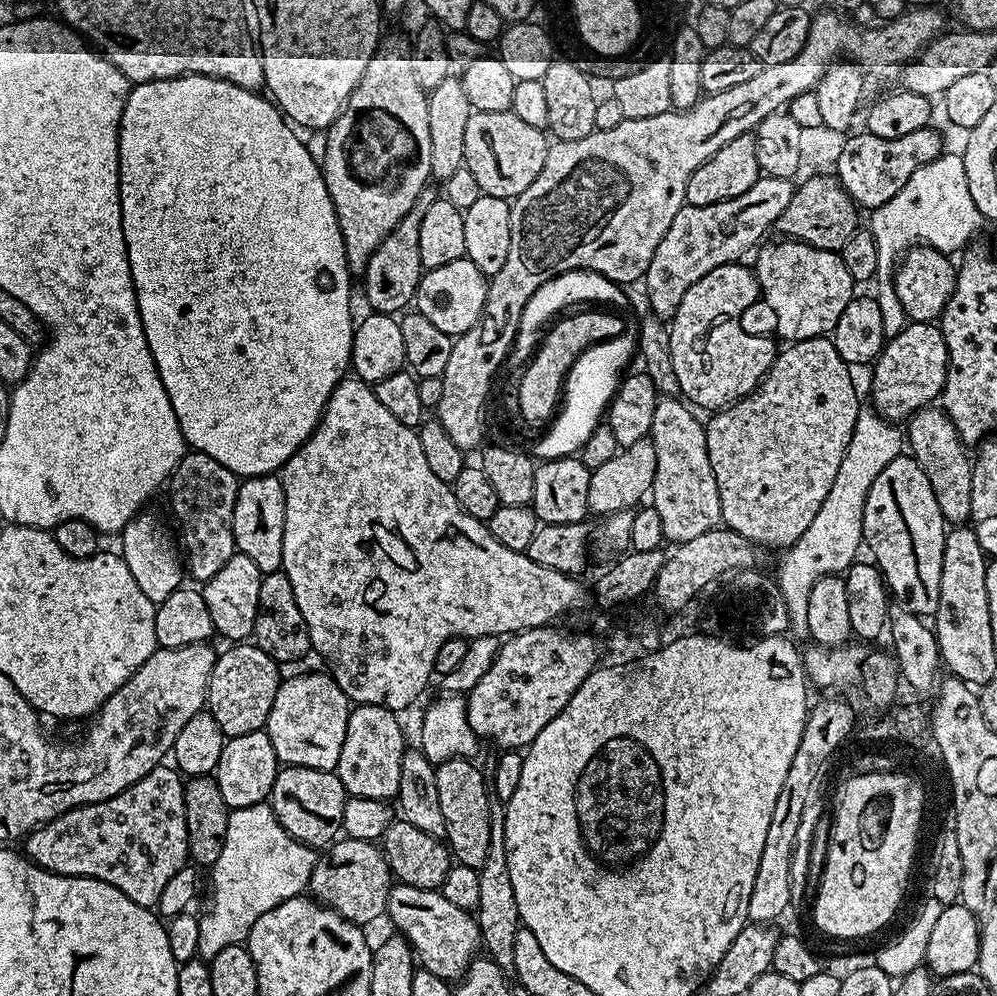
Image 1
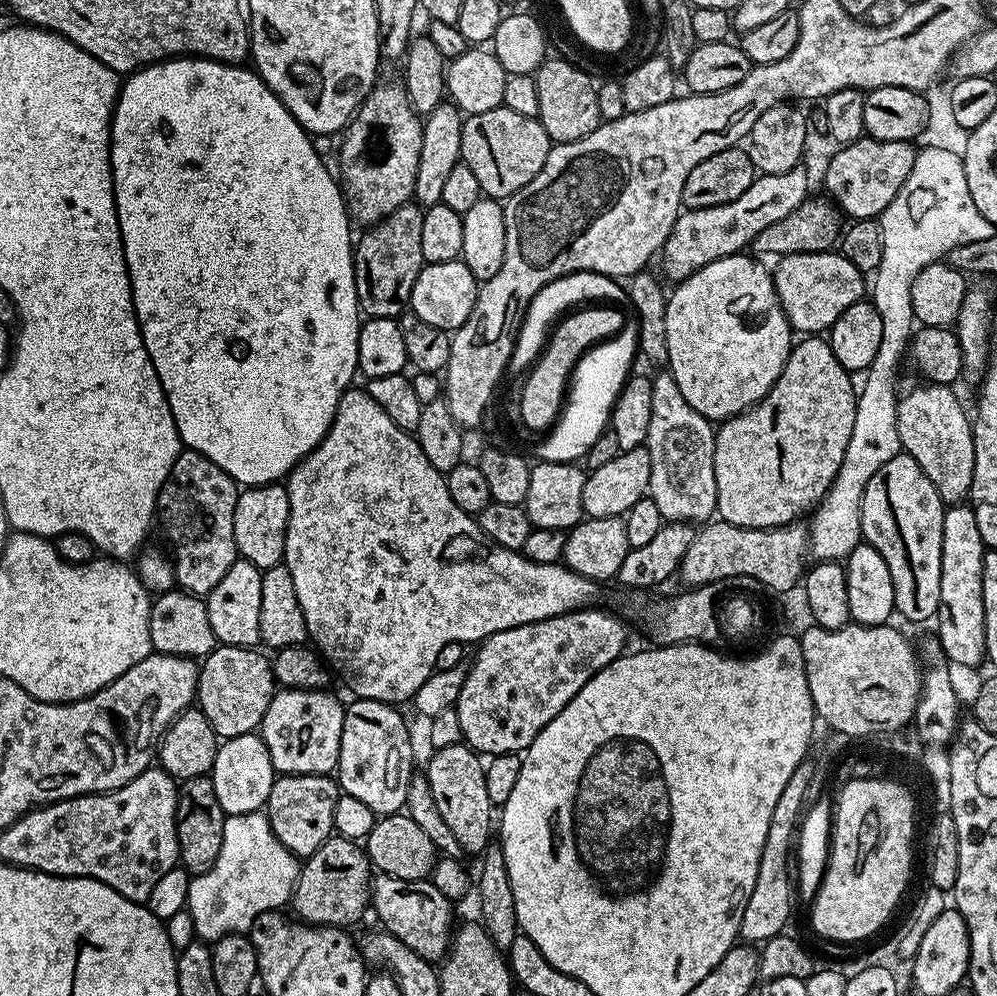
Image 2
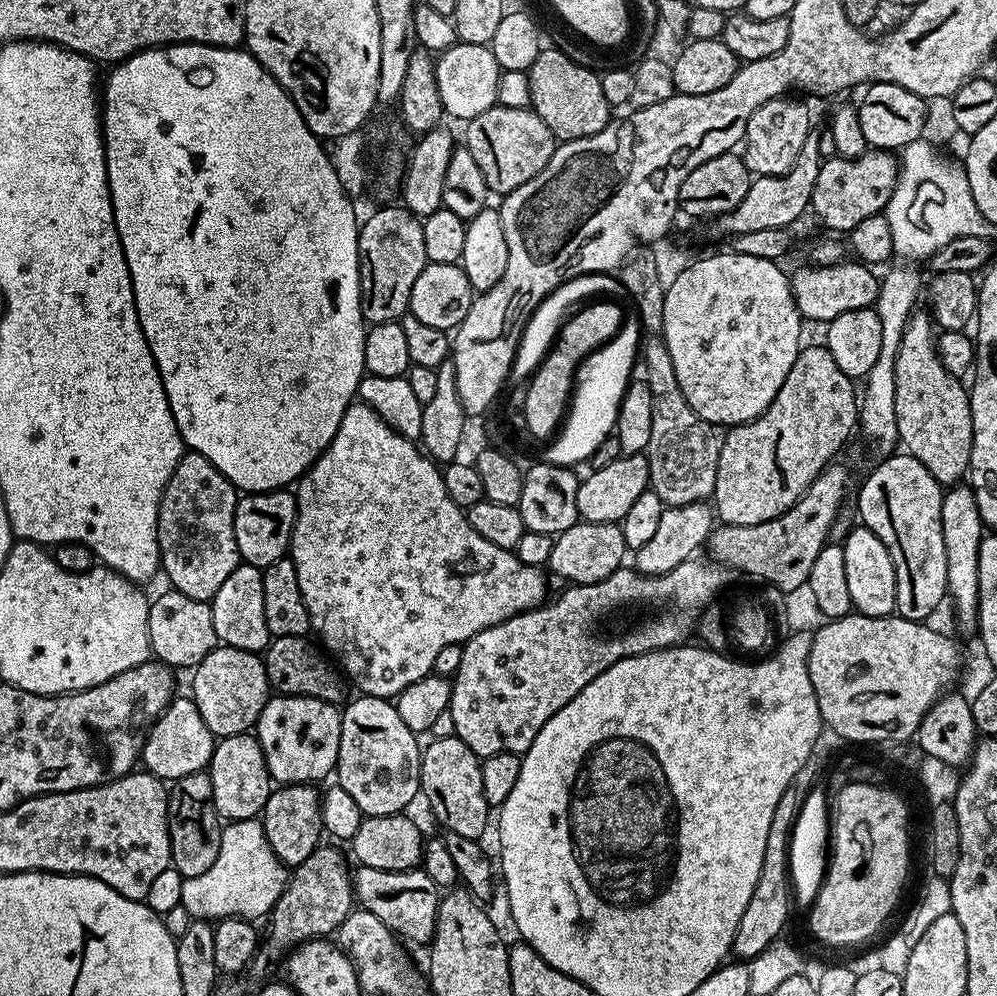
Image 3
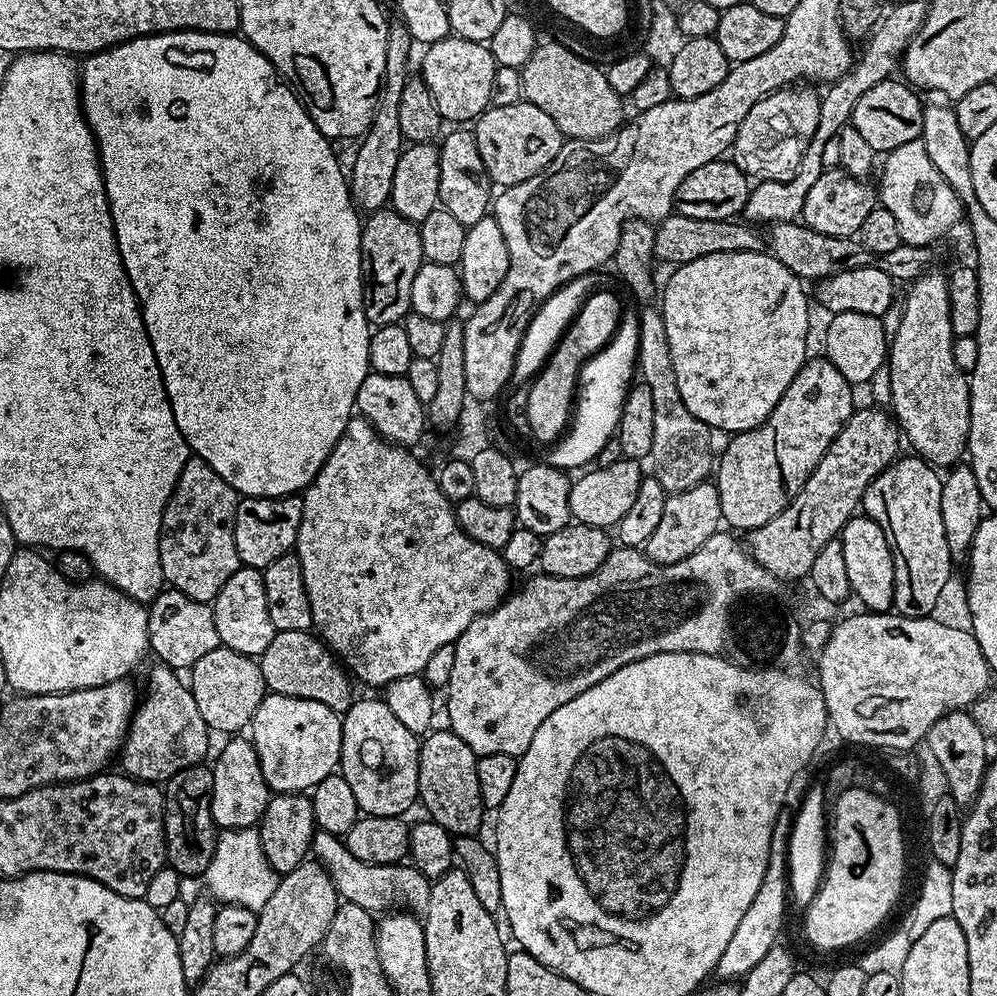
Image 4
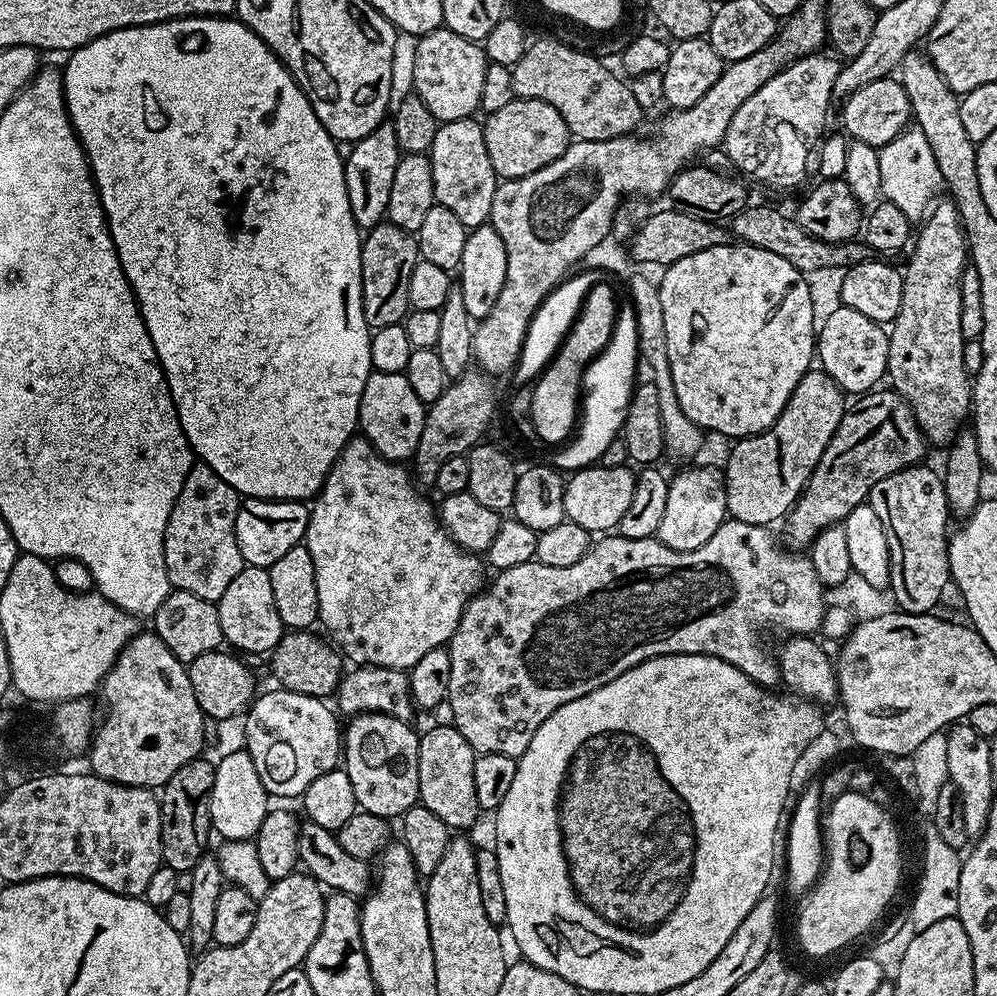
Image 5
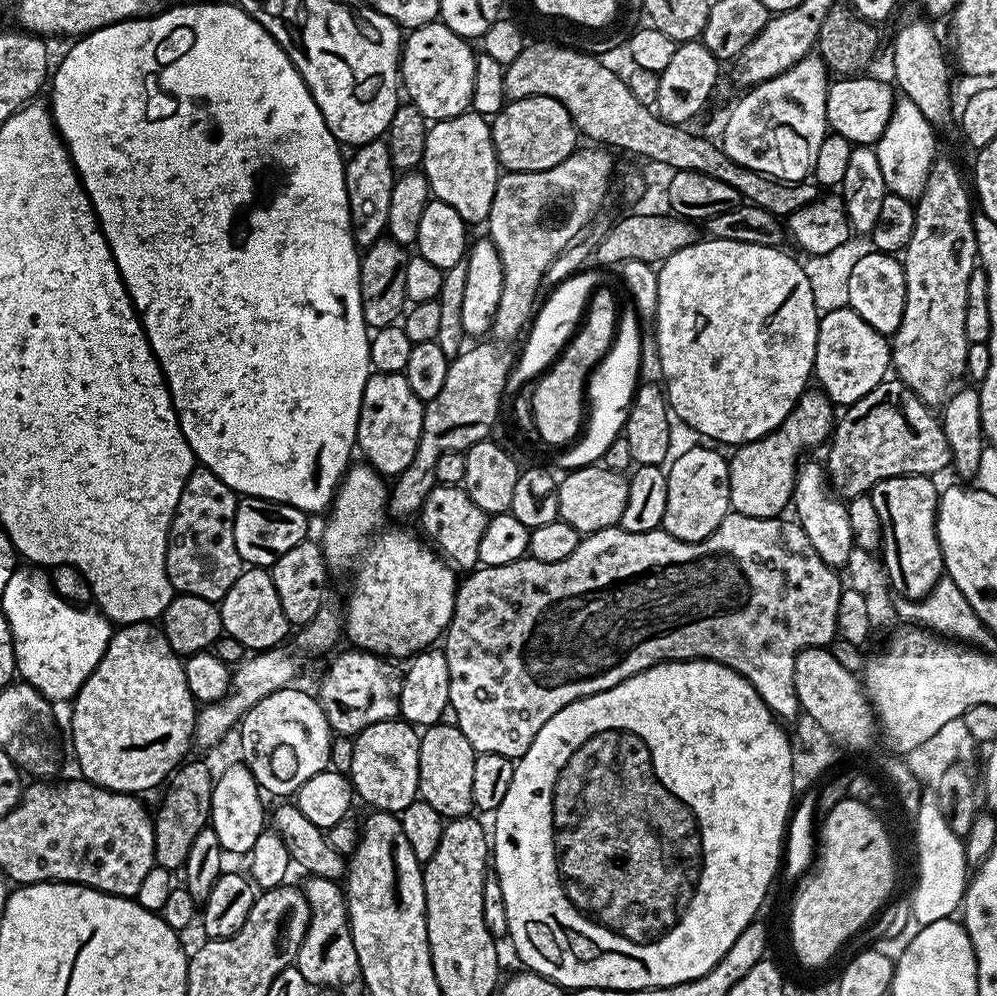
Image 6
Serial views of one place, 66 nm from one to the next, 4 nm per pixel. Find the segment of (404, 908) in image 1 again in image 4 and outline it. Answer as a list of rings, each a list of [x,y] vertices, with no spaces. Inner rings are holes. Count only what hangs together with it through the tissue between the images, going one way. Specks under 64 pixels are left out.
[[[319,830],[312,835],[311,855],[316,863],[330,874],[341,901],[354,906],[362,906],[362,910],[373,914],[384,914],[389,910],[403,908],[420,914],[428,907],[432,884],[417,868],[405,866],[403,863],[371,864],[362,862],[358,858],[354,858],[354,854],[350,854],[347,843],[341,837]]]

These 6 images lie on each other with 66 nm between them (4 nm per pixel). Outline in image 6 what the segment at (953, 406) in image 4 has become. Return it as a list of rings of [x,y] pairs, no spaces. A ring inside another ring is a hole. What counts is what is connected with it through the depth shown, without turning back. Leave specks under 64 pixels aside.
[[[940,154],[933,160],[932,169],[926,178],[926,186],[915,201],[914,207],[916,210],[914,234],[910,234],[908,247],[902,253],[906,278],[906,306],[902,322],[890,340],[891,367],[899,380],[923,404],[936,406],[949,395],[950,389],[957,383],[955,380],[960,375],[963,377],[966,372],[969,348],[966,338],[966,298],[970,278],[978,268],[976,235],[972,226],[974,200],[970,195],[970,184],[969,181],[968,184],[964,181],[959,166],[950,157]]]

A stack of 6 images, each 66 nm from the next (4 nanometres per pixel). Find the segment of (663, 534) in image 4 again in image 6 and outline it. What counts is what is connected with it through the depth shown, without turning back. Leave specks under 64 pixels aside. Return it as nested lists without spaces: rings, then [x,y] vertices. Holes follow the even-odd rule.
[[[712,446],[688,448],[667,465],[668,489],[663,529],[682,542],[702,542],[718,530],[722,518],[732,507],[730,502],[730,460]],[[713,448],[713,449],[712,449]],[[673,463],[673,464],[672,464]],[[672,464],[672,465],[671,465]]]

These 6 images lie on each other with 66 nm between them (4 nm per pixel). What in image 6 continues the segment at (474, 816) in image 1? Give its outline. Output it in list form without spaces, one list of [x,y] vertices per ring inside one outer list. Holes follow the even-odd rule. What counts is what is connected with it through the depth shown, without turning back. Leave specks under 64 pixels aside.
[[[432,724],[420,732],[418,766],[420,767],[419,799],[424,800],[445,818],[467,816],[473,811],[474,762],[477,750],[470,746],[466,734],[454,725]]]

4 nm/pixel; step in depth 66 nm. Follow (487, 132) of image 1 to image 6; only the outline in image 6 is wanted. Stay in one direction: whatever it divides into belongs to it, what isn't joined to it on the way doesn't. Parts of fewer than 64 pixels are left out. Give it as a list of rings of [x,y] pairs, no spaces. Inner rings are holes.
[[[531,96],[521,100],[508,100],[504,109],[491,117],[490,123],[500,167],[510,172],[550,170],[578,148],[576,123],[570,118],[566,106],[554,98]]]

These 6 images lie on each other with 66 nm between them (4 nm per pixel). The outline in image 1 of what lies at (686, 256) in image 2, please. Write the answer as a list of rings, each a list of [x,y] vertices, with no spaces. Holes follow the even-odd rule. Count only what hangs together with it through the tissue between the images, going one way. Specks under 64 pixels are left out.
[[[761,175],[754,186],[750,186],[746,194],[738,194],[738,198],[710,206],[685,203],[678,214],[674,214],[674,222],[670,222],[670,230],[666,230],[662,242],[658,242],[658,250],[654,250],[654,258],[650,258],[648,273],[642,281],[653,314],[671,318],[682,302],[682,294],[686,294],[698,278],[706,278],[706,274],[718,270],[718,266],[743,261],[744,255],[751,253],[767,232],[773,231],[776,219],[790,203],[793,189],[792,180]]]

